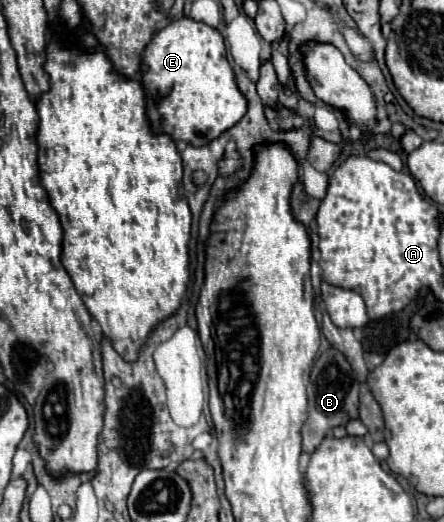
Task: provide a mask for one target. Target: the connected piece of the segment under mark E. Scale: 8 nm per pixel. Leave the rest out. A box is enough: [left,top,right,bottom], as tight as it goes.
[141,17,247,145]

